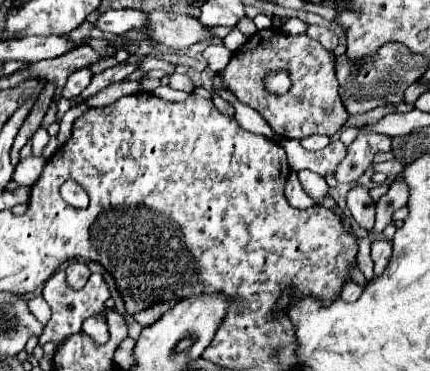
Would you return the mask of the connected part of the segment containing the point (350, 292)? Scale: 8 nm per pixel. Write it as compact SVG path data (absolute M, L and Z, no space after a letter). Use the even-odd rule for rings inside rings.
M349 278L349 280L343 284L343 288L341 288L341 298L343 298L345 302L355 302L355 300L363 294L365 286L367 286L367 284L361 286L361 284L357 284L355 280Z

